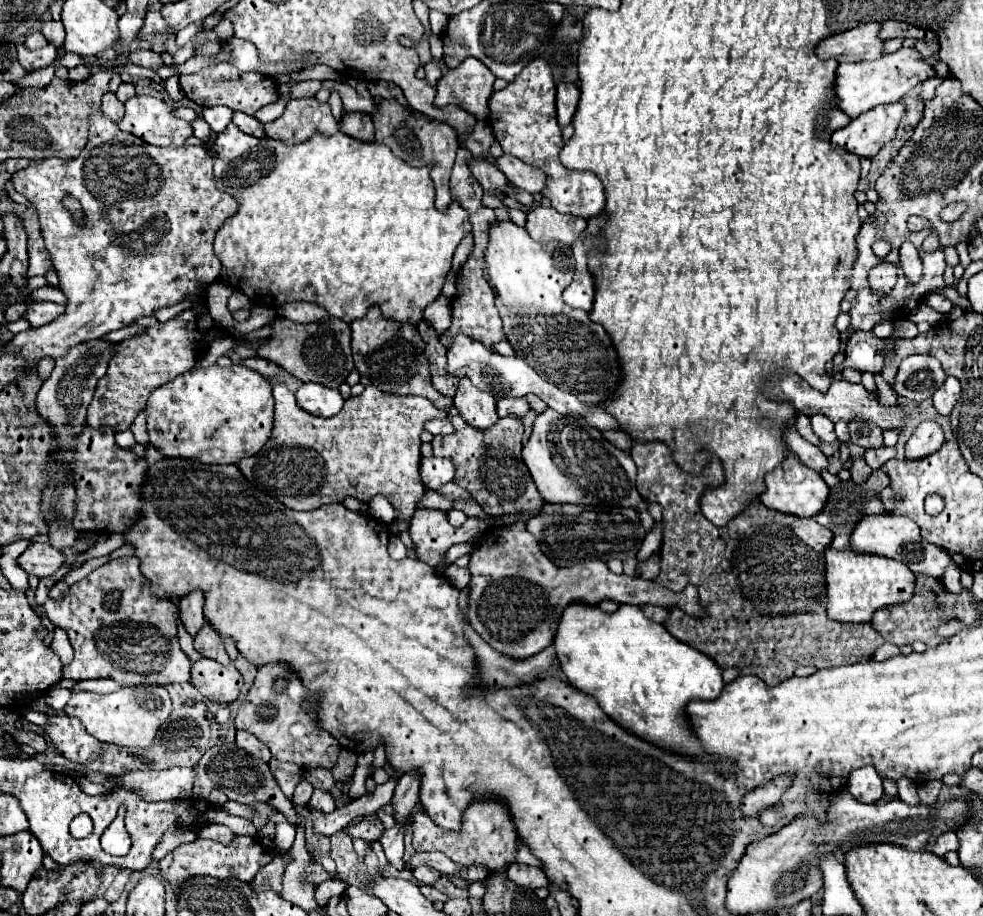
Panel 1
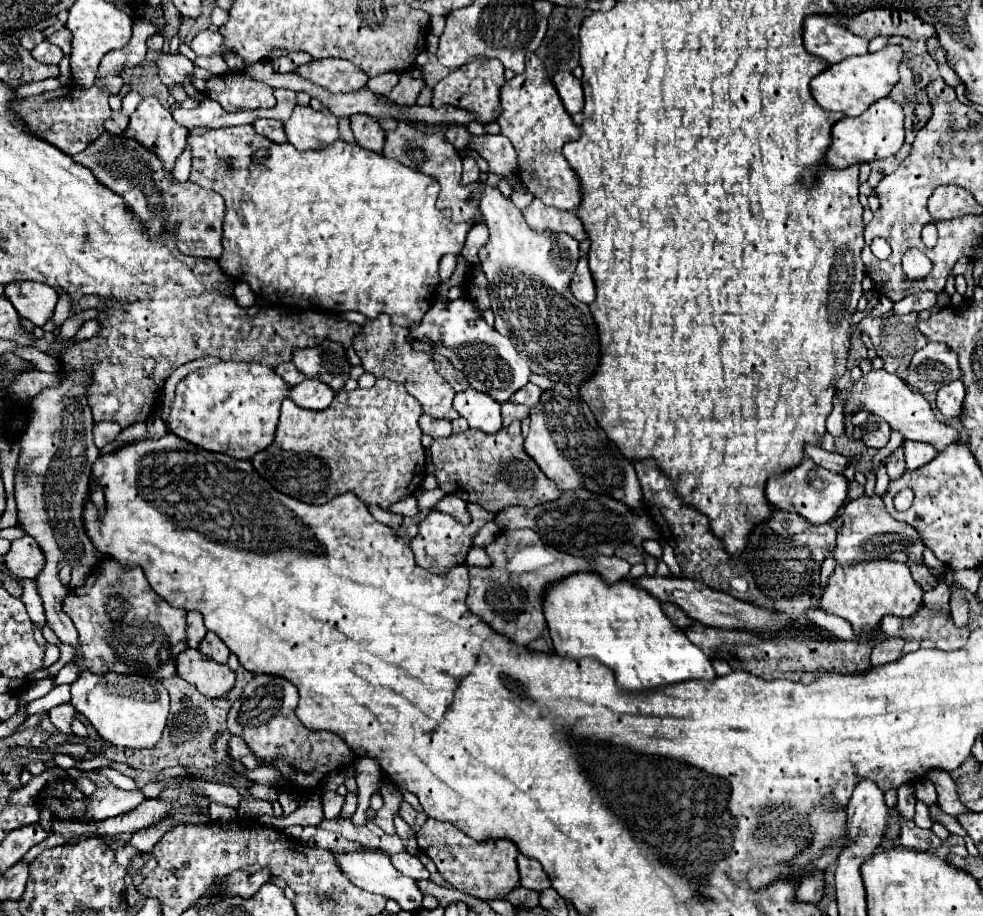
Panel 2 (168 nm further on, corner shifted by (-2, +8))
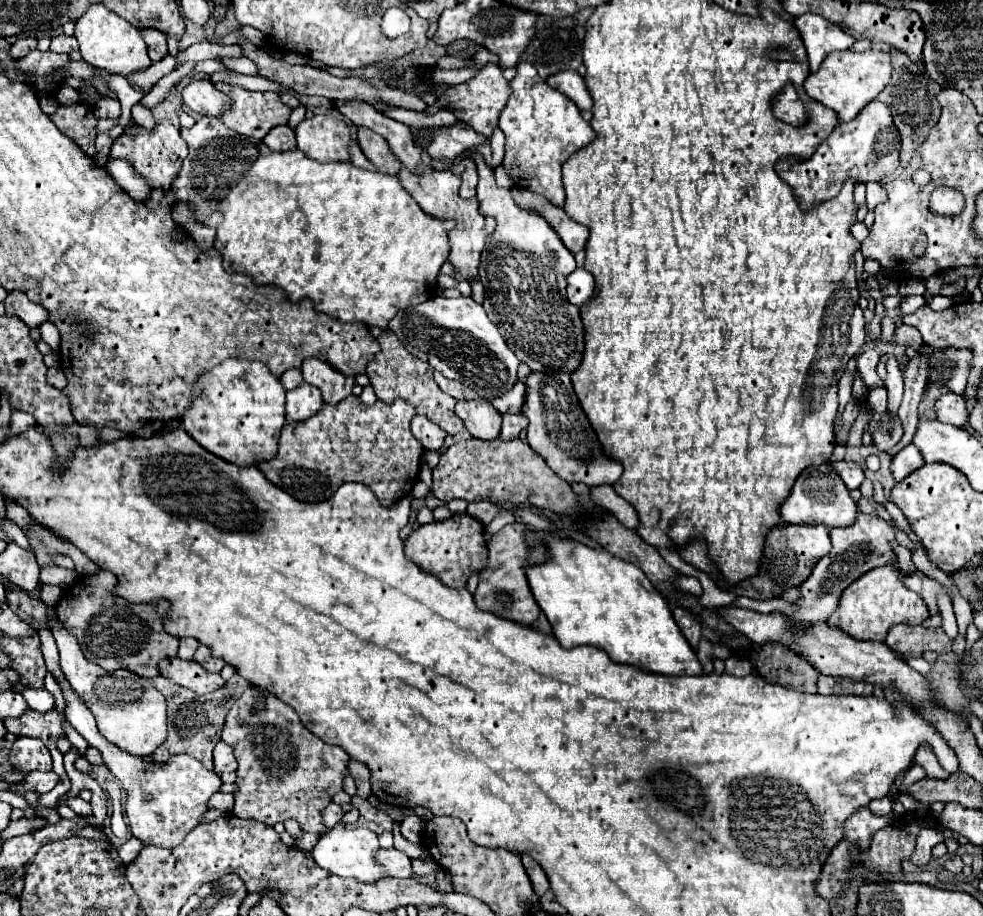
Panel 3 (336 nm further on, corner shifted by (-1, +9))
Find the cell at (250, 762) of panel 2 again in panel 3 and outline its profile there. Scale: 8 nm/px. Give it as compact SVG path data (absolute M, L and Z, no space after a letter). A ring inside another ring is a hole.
M218 743L214 747L214 771L224 773L224 771L234 771L236 769L236 759L234 759L234 749L228 743Z

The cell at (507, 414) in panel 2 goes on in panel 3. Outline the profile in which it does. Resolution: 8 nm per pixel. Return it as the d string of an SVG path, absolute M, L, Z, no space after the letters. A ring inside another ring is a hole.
M522 413L504 415L504 423L502 423L502 433L500 435L502 435L502 439L514 439L526 427L528 427L528 419Z

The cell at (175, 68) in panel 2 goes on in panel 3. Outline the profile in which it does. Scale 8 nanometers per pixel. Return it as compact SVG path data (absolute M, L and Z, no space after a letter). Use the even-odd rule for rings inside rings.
M190 79L188 85L182 89L182 101L192 111L208 117L220 117L224 105L228 103L226 95L214 89L208 79Z

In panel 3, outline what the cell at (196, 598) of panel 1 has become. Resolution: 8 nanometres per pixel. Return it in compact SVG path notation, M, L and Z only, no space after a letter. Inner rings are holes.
M182 637L180 639L180 649L178 649L178 657L180 659L192 659L192 655L194 655L194 651L198 649L198 639L194 639L194 637Z

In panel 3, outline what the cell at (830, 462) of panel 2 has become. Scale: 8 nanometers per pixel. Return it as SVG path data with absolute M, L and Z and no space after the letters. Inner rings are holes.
M836 461L836 463L830 463L830 465L842 477L842 481L846 483L848 489L858 489L860 483L864 481L864 471L854 461Z

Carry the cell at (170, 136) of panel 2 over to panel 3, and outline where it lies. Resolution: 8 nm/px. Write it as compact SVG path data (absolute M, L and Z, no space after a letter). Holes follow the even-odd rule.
M168 119L158 121L154 129L144 129L142 125L134 125L134 135L122 133L110 151L110 157L120 157L120 159L130 161L134 169L142 177L146 177L150 187L162 187L162 189L168 189L172 185L178 173L178 167L186 155L188 155L186 141L180 137L180 131Z

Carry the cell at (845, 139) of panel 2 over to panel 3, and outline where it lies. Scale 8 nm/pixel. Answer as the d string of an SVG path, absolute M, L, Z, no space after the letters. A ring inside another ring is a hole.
M876 99L868 103L856 115L856 119L848 123L838 123L834 131L818 145L818 149L810 159L806 161L782 159L776 171L794 189L794 195L798 197L800 205L808 209L838 195L842 183L848 177L852 177L854 181L868 183L868 181L882 181L884 177L892 175L898 167L898 153L900 153L900 135L894 127L890 107Z

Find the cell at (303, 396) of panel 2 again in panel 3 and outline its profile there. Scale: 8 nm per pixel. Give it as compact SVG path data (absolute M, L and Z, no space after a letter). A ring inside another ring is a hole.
M302 383L300 387L286 393L286 419L302 421L320 411L324 405L318 387L310 387L310 383Z

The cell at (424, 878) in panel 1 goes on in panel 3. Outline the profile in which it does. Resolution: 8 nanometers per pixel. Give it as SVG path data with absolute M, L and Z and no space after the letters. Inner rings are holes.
M380 849L378 863L384 865L384 869L390 877L412 877L414 875L410 857L398 849Z

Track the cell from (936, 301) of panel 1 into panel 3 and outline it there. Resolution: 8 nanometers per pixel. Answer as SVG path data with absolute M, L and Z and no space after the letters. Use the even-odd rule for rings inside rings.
M908 295L908 297L904 297L904 301L900 303L900 311L902 313L914 313L916 309L920 309L920 307L924 307L926 305L926 299L924 299L924 295Z

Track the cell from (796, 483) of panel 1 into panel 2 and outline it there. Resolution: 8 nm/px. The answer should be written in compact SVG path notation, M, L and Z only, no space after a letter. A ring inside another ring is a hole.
M807 458L797 468L785 472L779 478L771 478L767 482L767 500L771 506L783 510L783 512L795 512L809 520L811 524L827 524L833 518L837 518L839 510L847 502L849 482L845 476L835 476L833 472L827 472L825 468L817 468L817 464Z

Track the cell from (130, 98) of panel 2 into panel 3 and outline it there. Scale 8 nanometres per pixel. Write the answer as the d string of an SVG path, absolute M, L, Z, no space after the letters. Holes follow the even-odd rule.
M136 103L136 105L132 107L132 119L134 119L136 123L144 125L146 129L150 129L150 127L154 125L154 117L152 117L150 109L148 109L148 107L144 107L142 103Z

